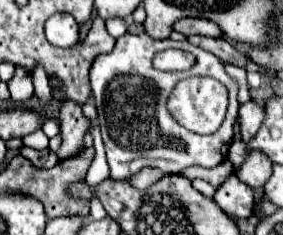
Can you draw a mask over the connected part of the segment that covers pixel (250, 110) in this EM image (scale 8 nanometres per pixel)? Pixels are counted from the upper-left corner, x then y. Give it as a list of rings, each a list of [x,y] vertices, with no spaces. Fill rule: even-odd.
[[[250,100],[250,102],[246,102],[246,104],[240,106],[240,118],[242,118],[242,122],[240,122],[242,124],[240,126],[242,140],[250,142],[256,136],[256,132],[260,130],[266,114],[264,114],[264,108],[260,104],[256,104],[254,100]]]

